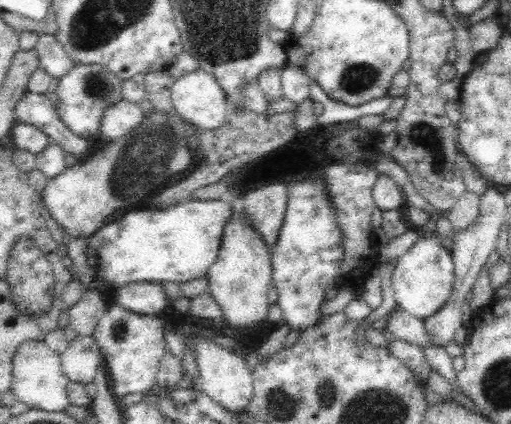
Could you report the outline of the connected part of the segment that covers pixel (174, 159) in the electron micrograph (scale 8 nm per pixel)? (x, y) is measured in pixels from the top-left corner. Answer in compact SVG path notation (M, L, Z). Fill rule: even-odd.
M168 69L145 74L146 99L154 111L145 112L140 124L123 137L94 143L88 154L75 165L48 178L41 199L53 219L71 238L89 238L112 221L112 215L117 211L133 209L161 183L169 181L169 177L195 165L195 135L201 131L195 124L181 118L173 108L170 91L175 80Z

